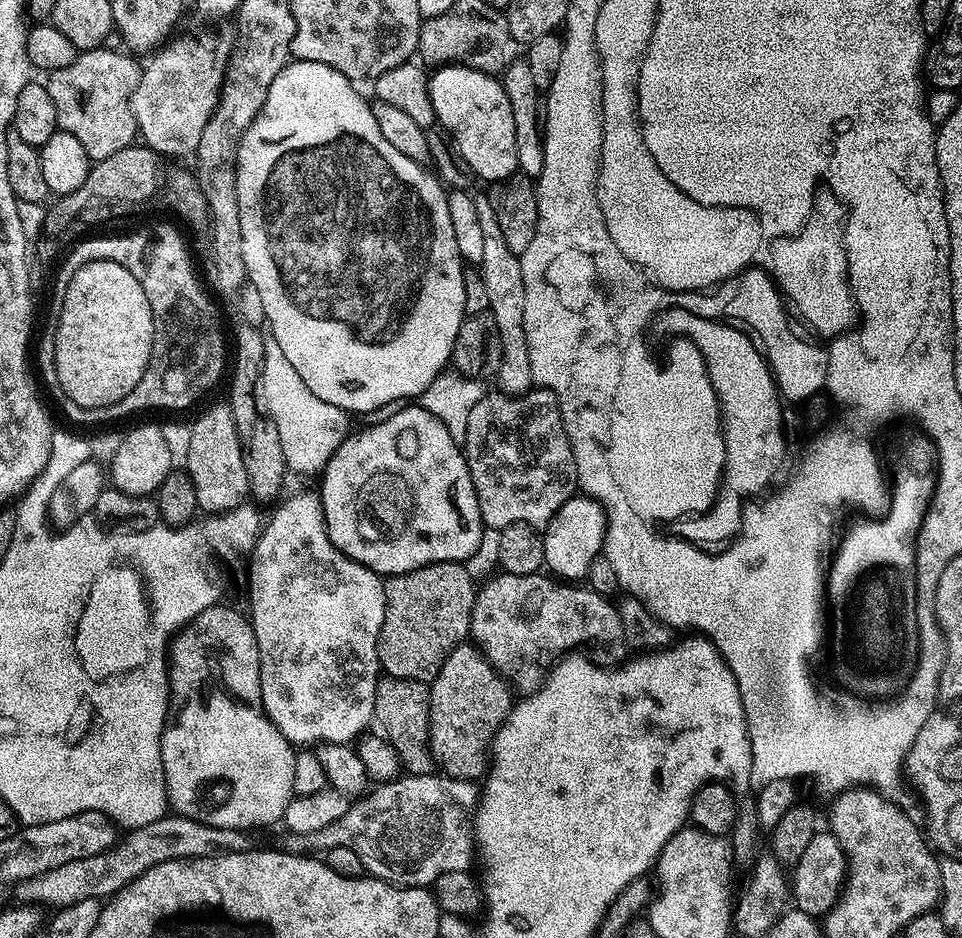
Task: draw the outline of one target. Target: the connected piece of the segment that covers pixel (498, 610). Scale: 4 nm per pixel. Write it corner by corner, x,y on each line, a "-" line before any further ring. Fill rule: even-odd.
504,572
499,575
486,581
484,585
479,585
472,611
470,636
485,658
517,693
531,694
539,690
557,661
565,654
579,649
576,648
579,644
593,644
594,647
600,648
606,659
616,660
612,662
625,659
626,635
620,621
621,613
616,604
612,605
613,601
609,597
599,596
587,586
576,588
580,586
572,582
561,582
548,574
519,576

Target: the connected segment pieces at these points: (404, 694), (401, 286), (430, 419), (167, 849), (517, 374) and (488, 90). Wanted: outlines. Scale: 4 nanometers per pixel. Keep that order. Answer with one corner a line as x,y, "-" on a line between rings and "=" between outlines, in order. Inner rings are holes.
384,676
376,681
374,694
375,723
380,723
383,739
393,748
399,767
409,776
430,776
434,772
432,747
428,745
428,684
=
296,60
287,63
274,78
261,112
242,137
236,158
237,204
242,234
239,259
247,283
258,290
258,298
262,298
266,328
272,331
269,332
271,339
282,346
282,354
286,354
290,366
298,370
298,378
302,378
302,382
306,382
318,398
349,414
372,412
383,404
392,404
407,396
419,397
436,376
449,367
452,347
465,318
463,303
466,299
466,265
458,254
458,242
454,242
446,188
430,173
424,172
428,170
386,142
371,114
371,103
367,99
364,101
352,88
355,87
346,77
338,74
338,70
322,62
=
424,407
404,408
401,412
386,417
381,424
370,425
365,432
353,431
334,450
328,464
323,468
322,478
324,478
324,481
320,484
318,495
324,509
324,527
327,529
330,542
344,556
358,561
359,564
366,565
371,572
380,573
381,577
397,576
403,572
420,568
423,564
437,564
447,560
467,561
467,556
475,554
480,539
486,535
484,521
480,519
474,482
470,478
468,459
464,457
461,445
450,436
450,431
443,425
442,421
425,410
=
165,814
158,822
131,829
125,836
128,836
125,840
123,837
115,847
97,857
68,862
45,875
25,881
22,886
23,899
28,902
57,900
57,905
63,906
91,896
111,898
127,888
131,880
136,880
143,872
162,862
197,860
207,856
220,856
224,852
246,852
250,848
249,833
245,829
210,826
179,814
=
480,190
472,196
474,210
478,210
478,219
482,221
483,253
482,262
478,265
478,275
484,280
486,293
489,294
488,311
491,312
494,322
498,326
498,338
502,346
502,358
498,362
498,370
494,377
495,383
498,382
499,391
506,393
507,396
520,396
523,392
530,392
534,387
532,371
530,370
530,350
526,342
526,330
524,329
524,283
522,282
522,266
520,257
517,253
506,246
506,238
502,238
502,230
498,222
494,222
494,209
488,201
487,191
=
445,64
431,73
428,94
439,127
452,135
465,166
474,175
491,182
517,171
514,110
510,110
510,98
495,75
462,64

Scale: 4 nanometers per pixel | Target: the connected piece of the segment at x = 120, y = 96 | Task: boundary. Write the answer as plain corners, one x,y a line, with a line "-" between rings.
108,46
91,48
88,52
80,52
77,60
71,62
70,66
47,73
46,87
51,100
54,101
59,131
74,134
74,138
82,142
82,150
86,150
89,161
108,158
118,150
132,146
137,139
136,119
132,113
132,95
140,81
142,68
139,63
136,65
131,60
131,55
128,56
123,56
120,52
111,52

